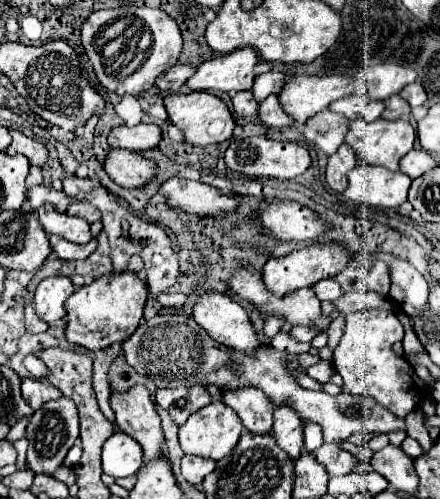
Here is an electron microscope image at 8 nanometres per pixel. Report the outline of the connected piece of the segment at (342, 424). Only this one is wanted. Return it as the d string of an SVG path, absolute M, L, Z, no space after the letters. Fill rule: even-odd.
M157 314L155 318L141 324L133 332L133 336L123 340L123 356L129 362L129 366L149 376L157 388L193 386L193 384L201 384L201 386L215 384L217 388L225 388L221 390L221 402L237 412L243 426L253 434L271 432L277 444L293 460L297 460L297 456L301 456L301 450L303 450L303 424L305 422L319 424L323 428L325 442L347 440L351 434L357 434L357 432L381 434L381 432L393 432L393 430L405 428L405 422L401 418L393 416L387 408L383 408L369 396L353 396L353 394L331 396L325 392L305 390L285 370L285 360L297 360L301 367L307 369L319 362L319 356L287 354L271 346L259 348L255 356L245 356L243 352L217 344L193 318L187 318L183 314ZM227 388L237 388L237 390L227 390ZM273 416L275 416L275 424L273 424Z

